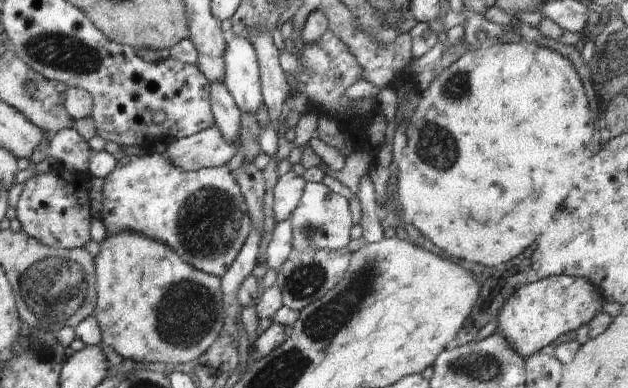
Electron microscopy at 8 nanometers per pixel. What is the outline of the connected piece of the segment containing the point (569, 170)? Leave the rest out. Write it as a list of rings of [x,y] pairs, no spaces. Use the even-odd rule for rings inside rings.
[[[513,38],[511,43],[495,43],[480,49],[469,48],[461,57],[446,68],[438,78],[433,79],[430,86],[420,92],[420,99],[406,130],[407,146],[402,150],[402,158],[395,166],[399,169],[397,188],[403,208],[404,224],[413,224],[435,246],[445,250],[451,256],[477,262],[483,266],[499,266],[503,262],[513,260],[521,252],[530,248],[548,228],[561,204],[568,197],[574,182],[582,172],[582,164],[589,158],[587,149],[594,130],[594,113],[589,109],[589,101],[585,96],[585,88],[579,75],[568,58],[548,47]],[[461,230],[479,230],[483,236],[475,236],[475,240],[461,244]]]

